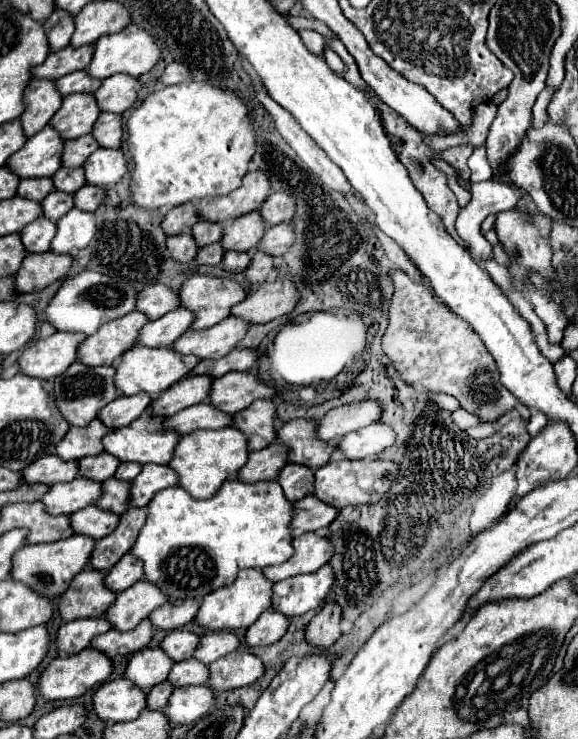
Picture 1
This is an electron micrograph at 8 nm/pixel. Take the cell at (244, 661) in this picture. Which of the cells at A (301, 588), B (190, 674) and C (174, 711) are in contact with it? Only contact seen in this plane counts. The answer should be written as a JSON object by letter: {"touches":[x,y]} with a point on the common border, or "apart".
{"A":"apart","B":{"touches":[209,674]},"C":{"touches":[212,688]}}

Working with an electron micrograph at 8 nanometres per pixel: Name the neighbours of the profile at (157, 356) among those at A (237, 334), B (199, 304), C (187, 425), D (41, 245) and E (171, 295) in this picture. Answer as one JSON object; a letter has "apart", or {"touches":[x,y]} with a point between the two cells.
{"A":{"touches":[185,354]},"B":"apart","C":"apart","D":"apart","E":"apart"}

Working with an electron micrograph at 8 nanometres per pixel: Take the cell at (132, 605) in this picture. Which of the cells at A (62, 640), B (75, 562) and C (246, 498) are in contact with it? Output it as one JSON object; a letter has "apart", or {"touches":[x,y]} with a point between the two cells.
{"A":{"touches":[108,620]},"B":"apart","C":{"touches":[157,587]}}

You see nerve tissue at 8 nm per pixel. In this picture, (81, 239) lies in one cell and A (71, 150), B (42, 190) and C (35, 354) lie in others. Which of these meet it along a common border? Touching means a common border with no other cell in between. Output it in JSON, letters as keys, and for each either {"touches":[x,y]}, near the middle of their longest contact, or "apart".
{"A":"apart","B":"apart","C":"apart"}

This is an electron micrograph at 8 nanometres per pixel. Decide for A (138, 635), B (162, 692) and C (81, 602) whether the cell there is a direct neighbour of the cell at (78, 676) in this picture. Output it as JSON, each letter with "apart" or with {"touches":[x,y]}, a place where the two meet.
{"A":{"touches":[102,651]},"B":"apart","C":"apart"}

